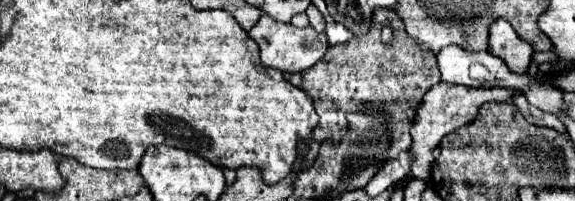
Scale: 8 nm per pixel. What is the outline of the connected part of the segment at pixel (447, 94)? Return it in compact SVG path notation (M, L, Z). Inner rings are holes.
M439 81L433 89L429 89L425 93L419 109L417 109L417 117L415 117L413 127L411 127L411 137L413 137L411 151L415 153L415 161L413 161L413 167L411 167L413 177L429 181L431 167L433 167L433 161L435 161L433 151L441 143L441 139L447 133L451 133L453 129L459 129L465 123L471 123L483 103L487 103L487 101L509 101L513 95L515 95L513 89L499 89L499 87L469 89L469 87L463 87L463 85L449 85L445 81Z

